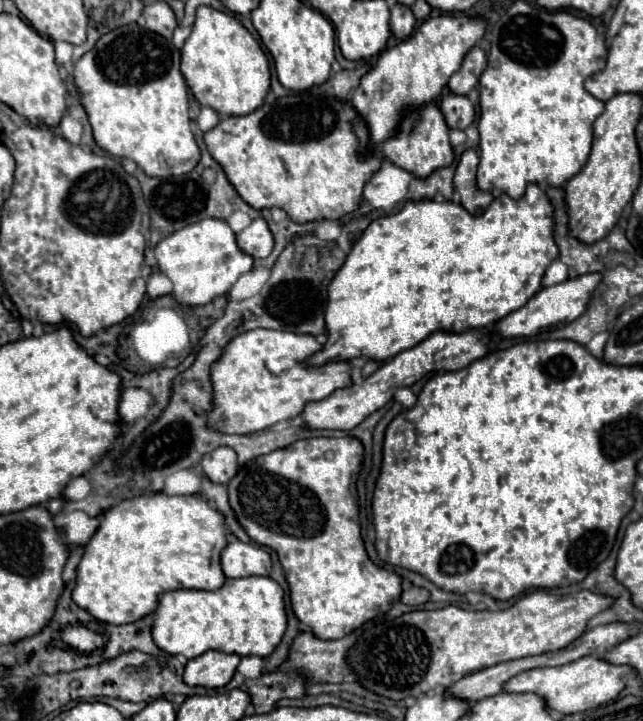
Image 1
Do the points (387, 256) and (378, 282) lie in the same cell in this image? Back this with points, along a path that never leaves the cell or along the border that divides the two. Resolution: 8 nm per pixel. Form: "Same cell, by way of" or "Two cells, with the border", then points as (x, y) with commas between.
Same cell, by way of (383, 268)

